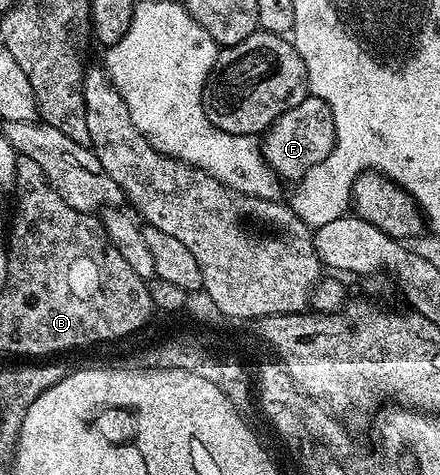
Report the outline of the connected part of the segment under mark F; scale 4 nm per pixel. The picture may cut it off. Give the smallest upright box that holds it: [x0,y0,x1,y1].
[262,96,335,184]

